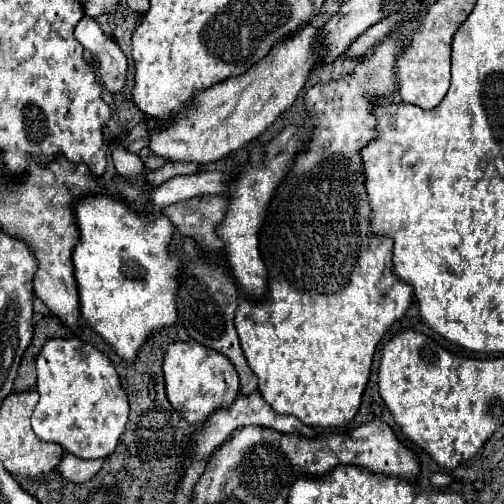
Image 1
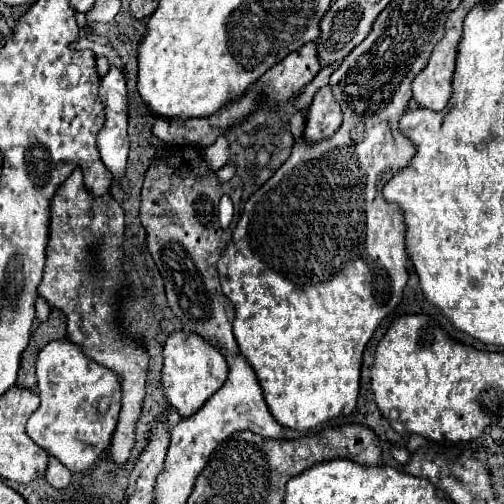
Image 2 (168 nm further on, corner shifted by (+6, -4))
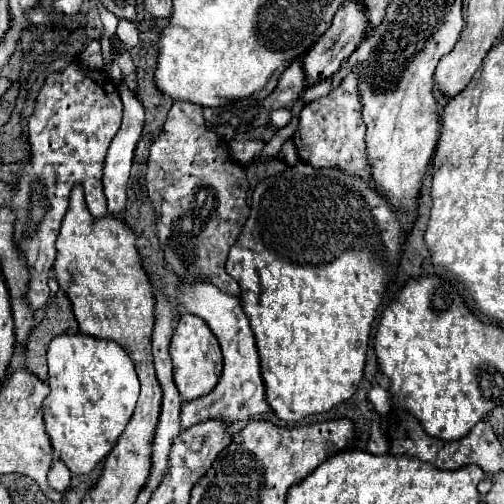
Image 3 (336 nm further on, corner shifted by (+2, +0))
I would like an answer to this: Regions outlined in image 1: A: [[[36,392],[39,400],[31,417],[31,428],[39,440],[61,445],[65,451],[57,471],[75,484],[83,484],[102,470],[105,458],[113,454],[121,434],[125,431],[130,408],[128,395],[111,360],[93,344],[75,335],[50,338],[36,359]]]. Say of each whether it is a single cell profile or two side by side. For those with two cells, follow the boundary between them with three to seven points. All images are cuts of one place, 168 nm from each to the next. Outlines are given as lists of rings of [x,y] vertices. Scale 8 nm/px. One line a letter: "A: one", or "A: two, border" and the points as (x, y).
A: two, border (65, 452), (83, 459), (103, 459)

